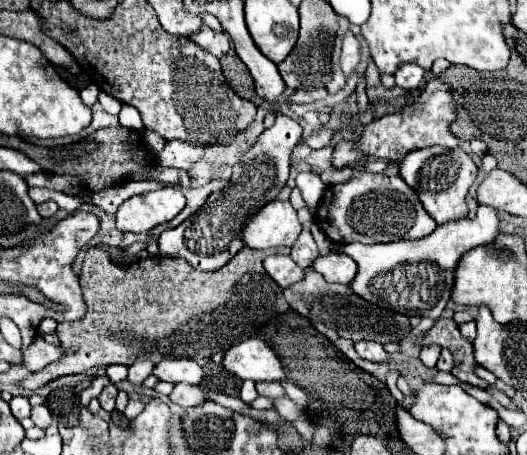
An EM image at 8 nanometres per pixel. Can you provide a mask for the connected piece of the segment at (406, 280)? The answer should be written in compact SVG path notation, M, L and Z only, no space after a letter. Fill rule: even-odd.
M478 205L474 219L460 219L456 223L438 225L434 233L418 241L396 241L396 243L378 243L378 245L364 245L364 243L346 243L346 245L330 245L332 251L342 251L350 255L356 265L358 273L350 283L350 289L366 299L372 305L382 309L392 309L404 313L406 317L432 317L438 319L442 309L446 307L454 271L460 255L466 251L492 243L500 233L500 219L496 211L488 205Z

